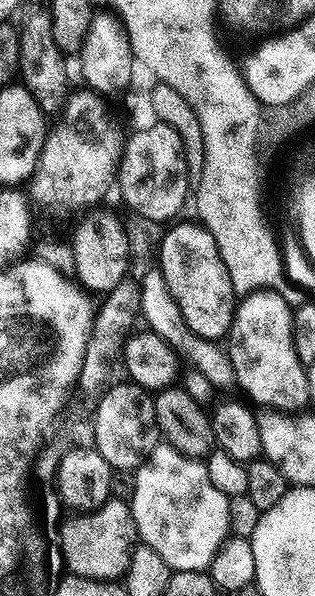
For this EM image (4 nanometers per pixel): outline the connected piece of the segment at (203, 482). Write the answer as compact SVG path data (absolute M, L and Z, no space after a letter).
M159 445L154 452L133 472L134 492L128 501L134 524L138 526L139 540L145 546L156 549L160 557L169 565L171 572L206 571L212 557L220 549L220 545L230 535L230 518L228 505L230 496L220 493L216 485L212 485L212 477L208 477L208 469L201 459L193 459L180 453L175 447Z

